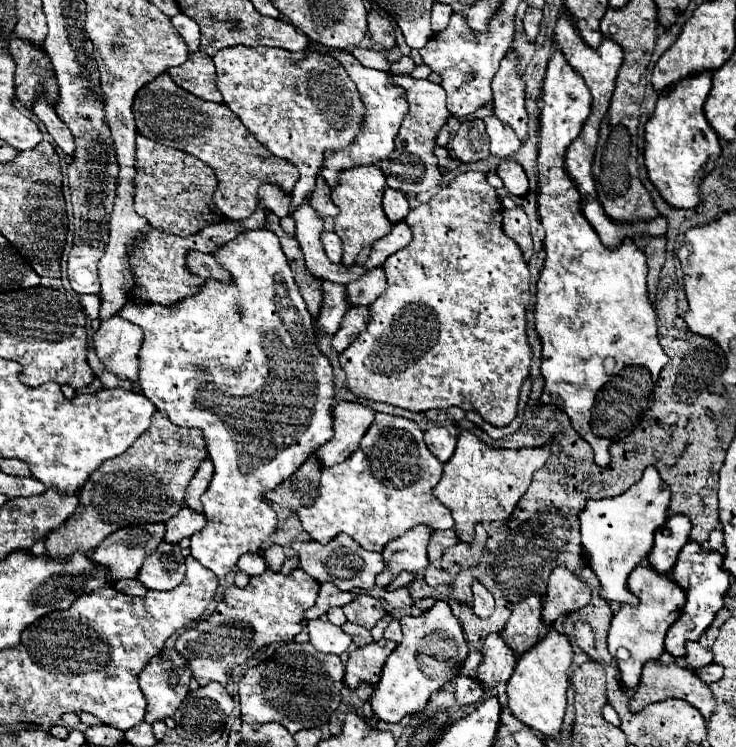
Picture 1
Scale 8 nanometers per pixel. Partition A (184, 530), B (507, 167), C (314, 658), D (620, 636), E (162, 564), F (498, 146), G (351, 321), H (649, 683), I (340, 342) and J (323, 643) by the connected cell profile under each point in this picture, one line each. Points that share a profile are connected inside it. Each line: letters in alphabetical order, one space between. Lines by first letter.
A
B
C
D
E
F
G I
H
J

